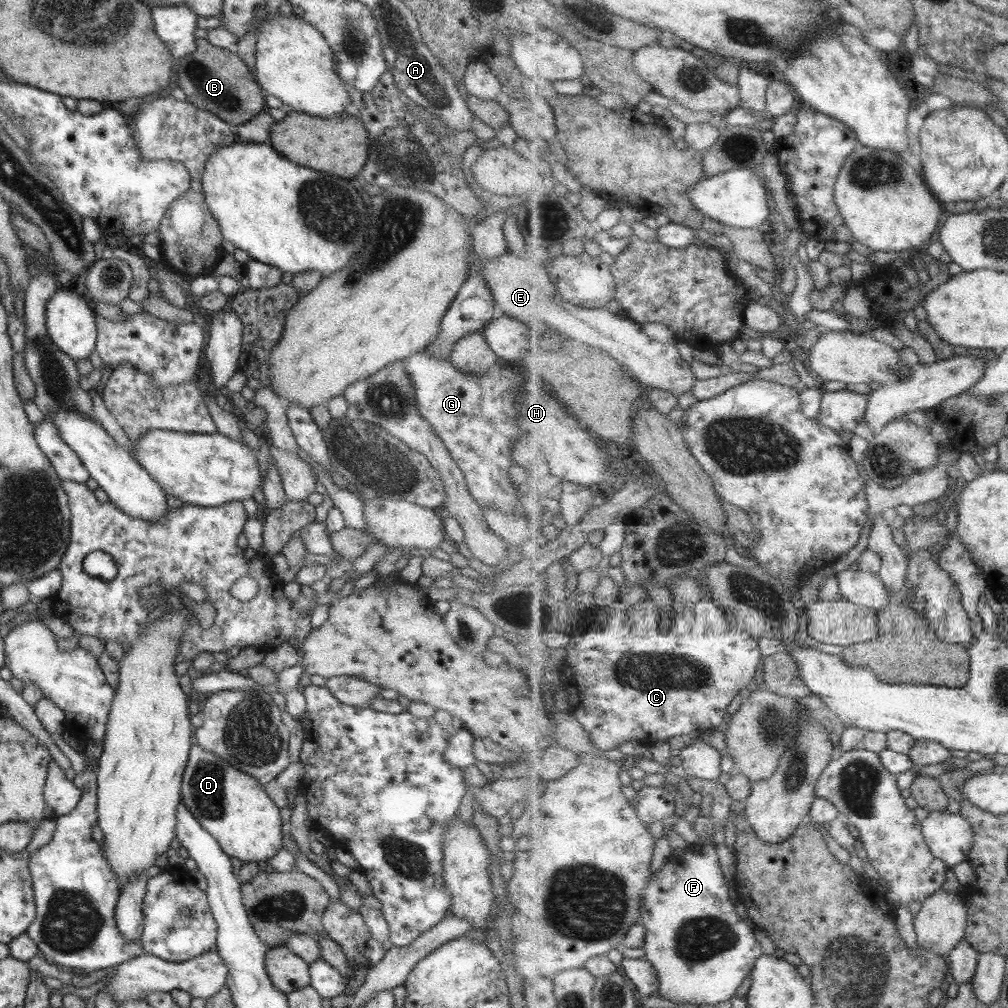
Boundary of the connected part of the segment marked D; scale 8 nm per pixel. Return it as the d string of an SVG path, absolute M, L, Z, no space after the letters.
M193 742L180 781L180 802L220 846L227 857L242 863L267 861L282 848L279 808L263 792L263 786L233 769Z

